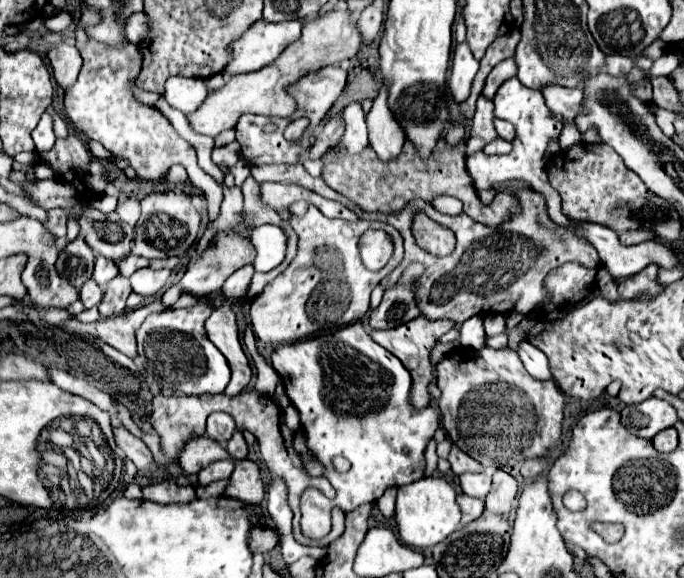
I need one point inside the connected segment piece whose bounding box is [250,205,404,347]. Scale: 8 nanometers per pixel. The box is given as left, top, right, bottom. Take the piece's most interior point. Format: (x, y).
(326, 284)

